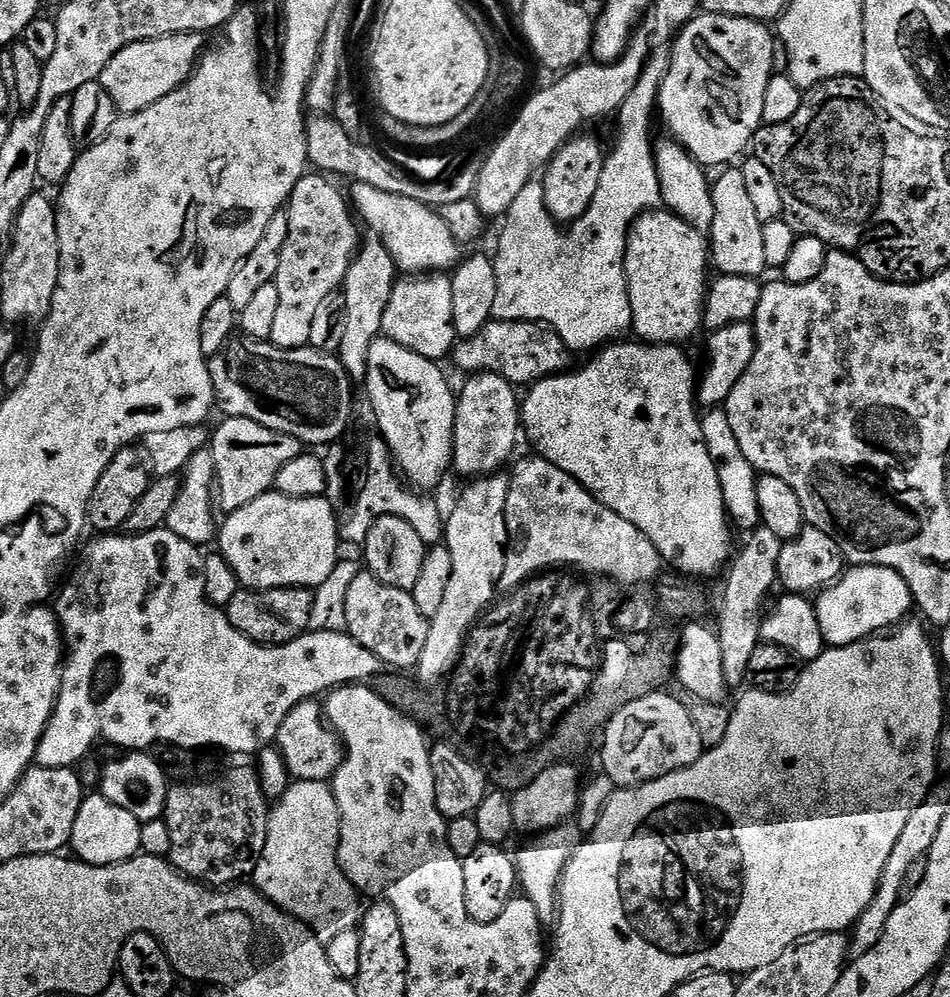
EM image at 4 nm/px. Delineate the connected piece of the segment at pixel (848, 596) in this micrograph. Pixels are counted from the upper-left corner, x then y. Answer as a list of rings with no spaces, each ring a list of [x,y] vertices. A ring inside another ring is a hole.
[[[873,564],[849,567],[835,584],[823,589],[815,597],[814,603],[824,643],[833,648],[841,648],[883,633],[899,625],[907,617],[904,615],[914,608],[906,581],[894,570]]]

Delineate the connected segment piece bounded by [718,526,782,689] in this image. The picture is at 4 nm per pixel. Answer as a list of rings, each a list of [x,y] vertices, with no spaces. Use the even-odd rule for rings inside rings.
[[[763,526],[747,537],[744,545],[731,557],[726,568],[724,597],[720,600],[720,628],[718,635],[722,646],[722,674],[729,689],[742,685],[748,679],[748,666],[754,650],[761,644],[760,621],[765,611],[764,599],[768,591],[777,587],[776,571],[782,541]]]

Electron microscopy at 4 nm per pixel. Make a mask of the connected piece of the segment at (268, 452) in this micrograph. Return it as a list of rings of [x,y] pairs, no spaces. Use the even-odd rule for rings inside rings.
[[[230,416],[221,419],[216,432],[210,436],[212,471],[214,473],[214,496],[221,513],[236,512],[242,506],[254,502],[254,498],[273,491],[276,475],[286,462],[294,462],[302,454],[298,438],[270,430],[250,418]]]

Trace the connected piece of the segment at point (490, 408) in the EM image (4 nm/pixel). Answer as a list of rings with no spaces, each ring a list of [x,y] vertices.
[[[477,372],[465,380],[468,381],[458,388],[456,397],[452,468],[467,478],[491,476],[499,473],[503,469],[500,467],[513,459],[516,439],[522,436],[521,401],[513,384],[493,372]]]

